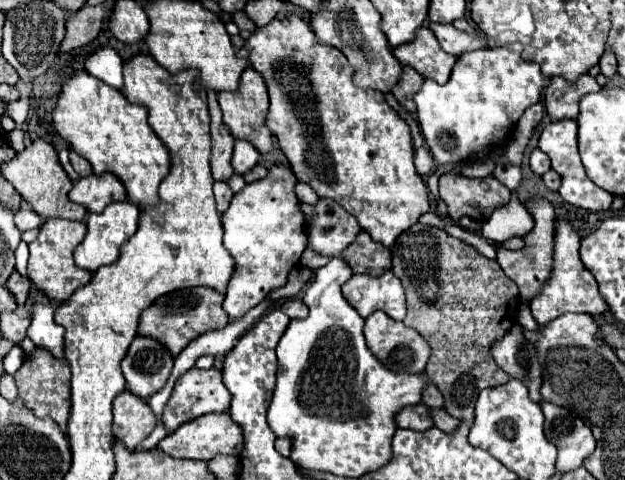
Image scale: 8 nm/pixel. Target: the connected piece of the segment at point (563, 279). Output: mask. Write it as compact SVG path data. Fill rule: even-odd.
M555 219L555 253L553 253L551 275L549 275L549 281L543 285L541 293L537 293L537 297L533 297L531 301L531 313L535 321L539 325L545 325L567 311L601 315L607 309L609 305L605 305L605 299L597 289L597 281L593 273L587 271L579 259L579 235L565 219Z

